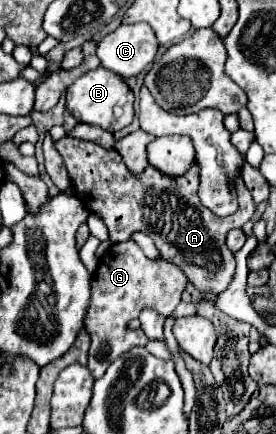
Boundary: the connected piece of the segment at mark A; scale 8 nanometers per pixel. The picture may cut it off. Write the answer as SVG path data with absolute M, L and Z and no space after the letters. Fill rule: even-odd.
M74 137L60 139L56 149L68 169L74 195L86 205L88 211L100 215L110 231L112 243L128 241L136 231L142 231L154 241L160 255L180 267L188 281L202 293L218 295L230 285L236 261L232 251L226 247L226 233L248 223L256 209L252 195L240 177L236 177L233 183L240 209L232 217L216 217L214 213L206 211L198 199L198 163L192 163L182 177L168 177L152 165L134 175L128 171L116 149L104 149L98 143L80 141Z

